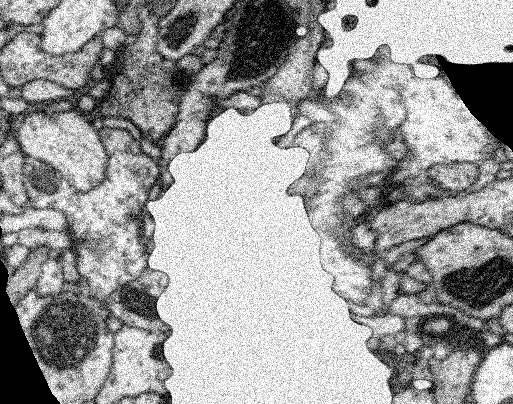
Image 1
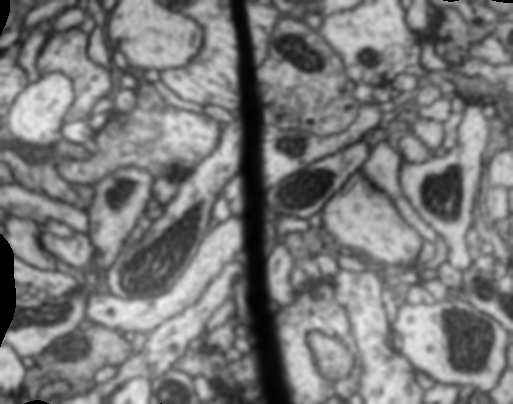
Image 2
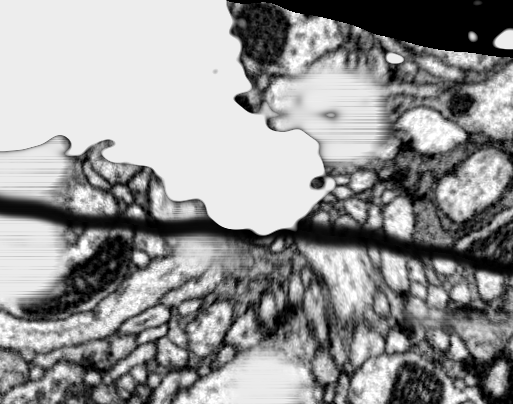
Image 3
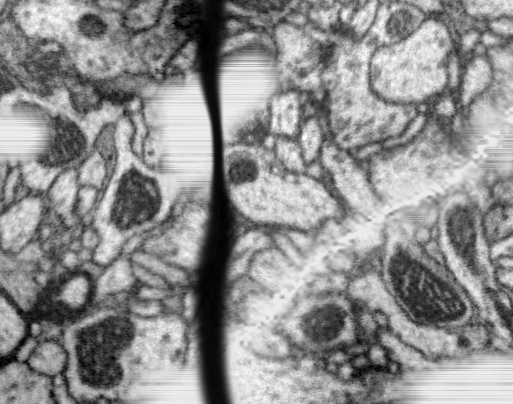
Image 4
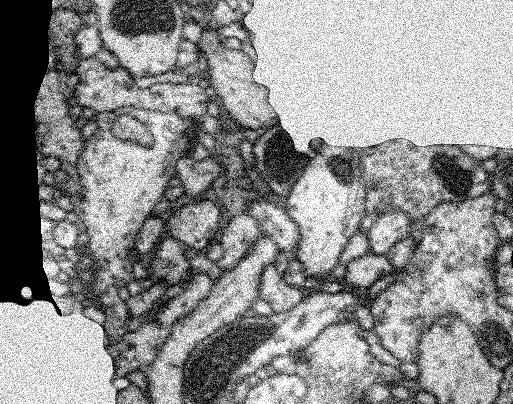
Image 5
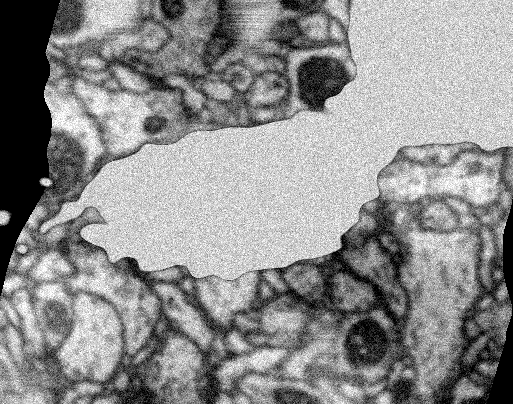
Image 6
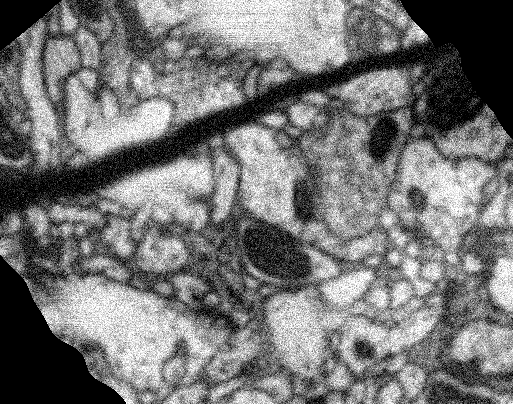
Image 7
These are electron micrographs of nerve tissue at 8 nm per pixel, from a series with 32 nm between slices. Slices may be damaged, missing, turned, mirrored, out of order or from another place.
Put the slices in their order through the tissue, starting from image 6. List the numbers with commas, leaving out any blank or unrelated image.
6, 4, 1, 2, 5, 7, 3

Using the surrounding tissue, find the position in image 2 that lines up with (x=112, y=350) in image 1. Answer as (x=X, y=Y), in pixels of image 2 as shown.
(x=343, y=9)

